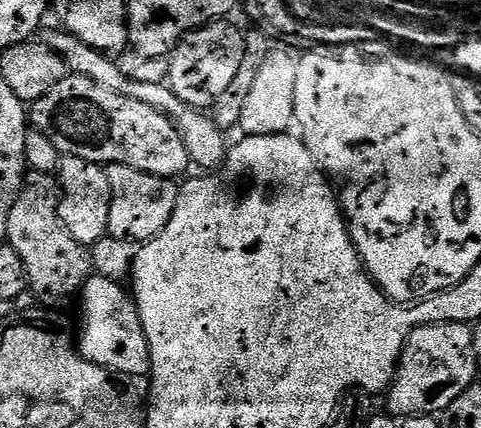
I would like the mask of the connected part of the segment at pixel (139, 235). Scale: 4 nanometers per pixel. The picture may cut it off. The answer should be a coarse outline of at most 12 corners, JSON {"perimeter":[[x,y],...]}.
{"perimeter":[[109,163],[108,235],[143,245],[161,235],[180,187]]}

